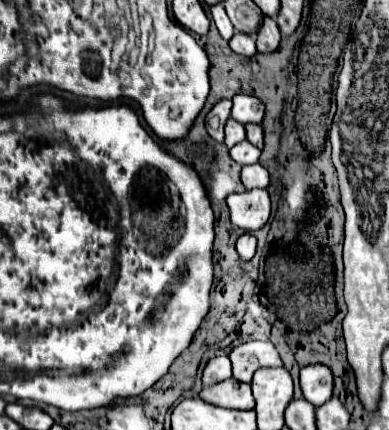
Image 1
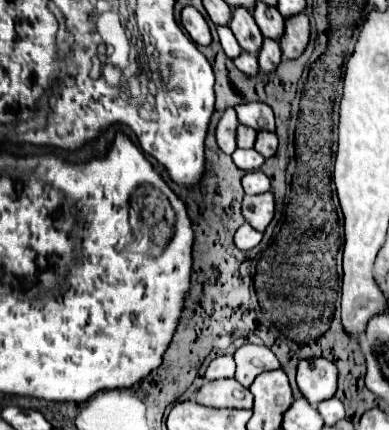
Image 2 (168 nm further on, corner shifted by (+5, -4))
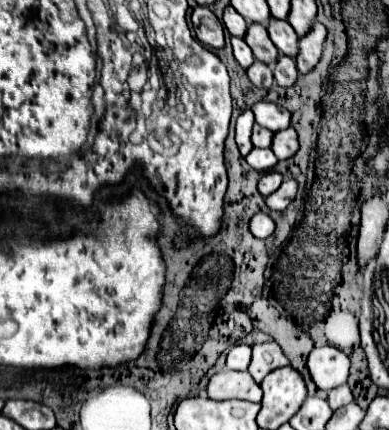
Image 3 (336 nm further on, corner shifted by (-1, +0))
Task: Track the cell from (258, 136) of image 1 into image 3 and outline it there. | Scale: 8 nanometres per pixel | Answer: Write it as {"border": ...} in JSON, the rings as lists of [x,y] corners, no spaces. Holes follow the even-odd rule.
{"border":[[[292,127],[284,129],[284,131],[278,131],[274,133],[274,139],[272,139],[272,147],[274,155],[278,159],[288,159],[292,157],[296,151],[298,151],[298,135]]]}

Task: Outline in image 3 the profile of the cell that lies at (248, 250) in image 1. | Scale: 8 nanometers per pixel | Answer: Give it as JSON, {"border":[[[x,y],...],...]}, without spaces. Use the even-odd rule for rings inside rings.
{"border":[[[258,213],[254,219],[250,219],[250,233],[256,239],[266,239],[274,233],[274,221],[270,219],[268,213]]]}

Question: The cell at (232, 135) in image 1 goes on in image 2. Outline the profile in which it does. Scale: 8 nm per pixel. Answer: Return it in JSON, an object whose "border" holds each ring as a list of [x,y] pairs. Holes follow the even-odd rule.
{"border":[[[240,125],[240,127],[238,127],[238,137],[236,137],[238,147],[240,147],[240,149],[252,149],[252,147],[254,147],[254,141],[256,141],[256,135],[258,135],[256,131]]]}

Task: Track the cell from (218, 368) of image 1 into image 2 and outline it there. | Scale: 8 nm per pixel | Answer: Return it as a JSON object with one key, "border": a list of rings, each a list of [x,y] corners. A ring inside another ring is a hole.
{"border":[[[222,355],[222,357],[216,357],[216,359],[210,363],[210,367],[206,369],[204,379],[206,379],[206,381],[212,381],[212,379],[234,377],[234,371],[236,371],[234,357],[232,357],[232,355]]]}

